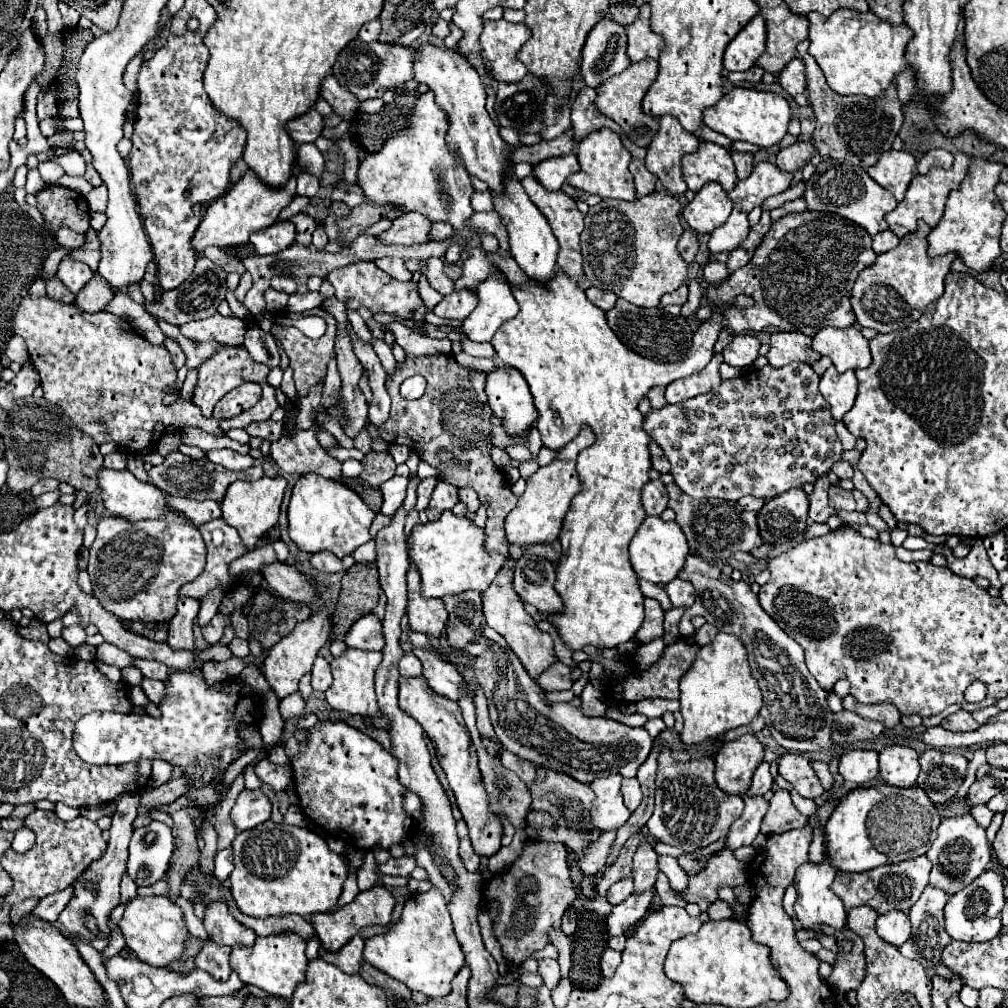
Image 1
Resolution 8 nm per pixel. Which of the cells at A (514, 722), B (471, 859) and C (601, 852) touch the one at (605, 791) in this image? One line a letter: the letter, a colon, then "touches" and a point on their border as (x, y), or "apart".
A: touches (608, 775)
B: apart
C: touches (609, 829)

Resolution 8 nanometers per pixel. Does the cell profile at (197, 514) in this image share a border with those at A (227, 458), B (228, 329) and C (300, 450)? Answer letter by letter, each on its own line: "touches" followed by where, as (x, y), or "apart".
A: apart
B: apart
C: apart

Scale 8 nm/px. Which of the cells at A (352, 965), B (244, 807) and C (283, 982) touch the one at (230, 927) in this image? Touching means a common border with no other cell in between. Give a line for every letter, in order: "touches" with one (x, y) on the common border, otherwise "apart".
A: apart
B: apart
C: touches (246, 946)

